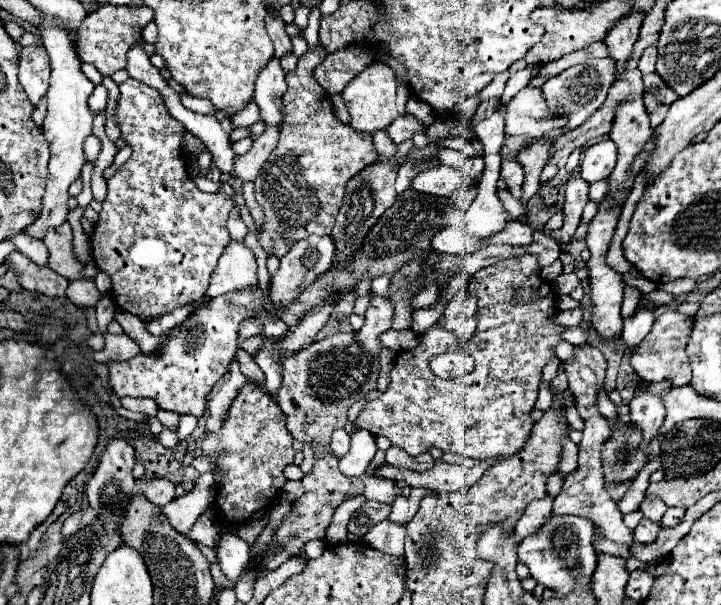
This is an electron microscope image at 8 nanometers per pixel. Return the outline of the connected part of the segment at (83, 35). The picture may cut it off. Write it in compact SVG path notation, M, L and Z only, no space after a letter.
M99 6L97 12L87 14L83 20L77 36L73 38L79 50L79 56L83 62L91 62L99 68L103 76L111 76L115 70L125 68L125 58L127 50L135 42L135 30L143 30L149 22L153 20L153 10L143 6L143 8L127 8L127 6Z

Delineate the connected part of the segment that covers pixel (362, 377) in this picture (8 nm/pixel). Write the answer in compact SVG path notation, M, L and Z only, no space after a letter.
M377 294L371 296L365 324L359 332L349 336L329 336L315 340L303 352L283 360L283 382L277 392L277 402L287 416L287 430L299 442L325 446L331 442L331 432L347 424L349 408L367 392L377 388L379 378L379 334L391 328L393 304Z

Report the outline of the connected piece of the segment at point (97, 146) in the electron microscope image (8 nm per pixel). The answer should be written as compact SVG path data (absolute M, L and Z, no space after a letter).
M95 134L85 140L85 156L87 156L89 162L95 162L97 160L99 150L101 150L101 140Z

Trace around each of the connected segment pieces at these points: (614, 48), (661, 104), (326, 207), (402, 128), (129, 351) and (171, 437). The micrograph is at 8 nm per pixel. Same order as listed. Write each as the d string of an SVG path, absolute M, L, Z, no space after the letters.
M631 12L631 16L623 16L623 20L619 20L619 24L615 24L615 28L611 28L611 32L607 32L603 40L609 46L611 58L617 62L619 74L623 72L625 60L629 58L633 44L639 36L641 22L643 22L643 16L639 16L639 12Z
M655 72L645 74L643 82L645 82L643 104L647 108L647 116L651 120L651 128L657 128L663 122L663 116L667 114L667 108L679 96L675 96L675 92L671 92L671 88L667 88L667 84L663 84L663 80L659 80L659 76Z
M321 44L309 48L297 62L293 72L287 72L287 92L283 94L283 124L279 144L273 158L263 164L255 178L255 198L265 212L265 222L259 228L259 242L267 256L273 256L271 244L275 236L287 236L291 246L309 234L331 234L335 224L345 184L351 176L377 160L371 134L355 132L333 114L331 96L323 92L313 70L327 56Z
M405 114L405 116L399 116L397 120L393 120L393 124L387 128L387 134L393 142L403 142L403 140L413 138L417 132L425 132L425 130L427 128L423 126L421 120L417 120L411 114Z
M105 334L105 348L101 352L95 352L95 360L101 364L127 362L135 358L135 352L139 352L139 346L127 334L121 334L121 336Z
M163 428L163 432L159 434L159 442L161 442L165 448L177 446L177 442L179 442L179 438L177 438L177 428Z

